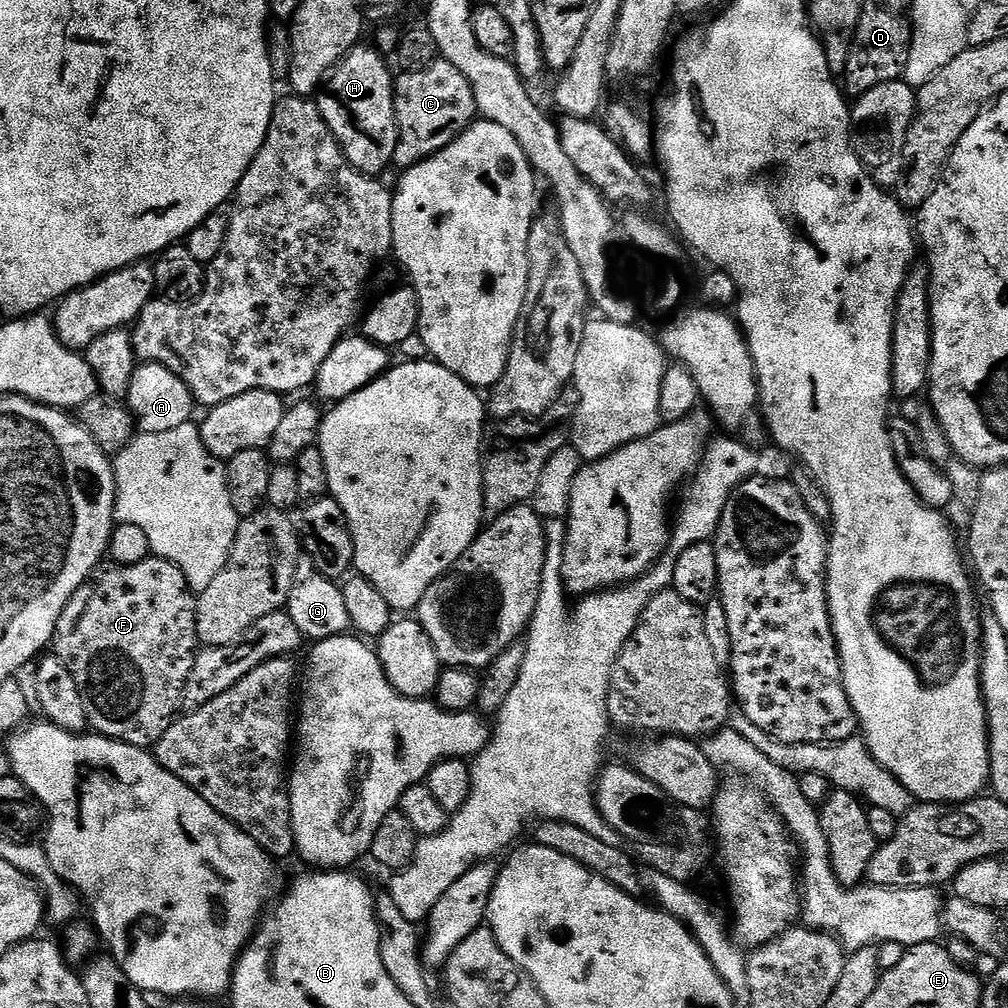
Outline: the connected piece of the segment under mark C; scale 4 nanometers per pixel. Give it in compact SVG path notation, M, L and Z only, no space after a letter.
M439 58L422 70L401 72L395 77L394 114L398 146L392 164L400 170L412 168L423 160L429 160L435 152L441 152L478 116L474 90L470 90L470 82L466 82L462 70Z

